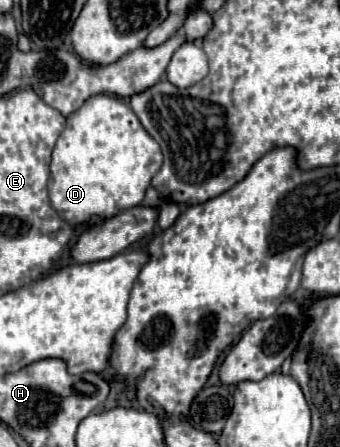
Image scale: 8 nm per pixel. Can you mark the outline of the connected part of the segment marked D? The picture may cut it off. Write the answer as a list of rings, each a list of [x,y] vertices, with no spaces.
[[[93,95],[77,111],[67,115],[67,127],[53,149],[49,179],[51,205],[73,227],[87,223],[93,215],[109,219],[143,201],[161,163],[159,145],[147,135],[131,107],[117,97]]]

